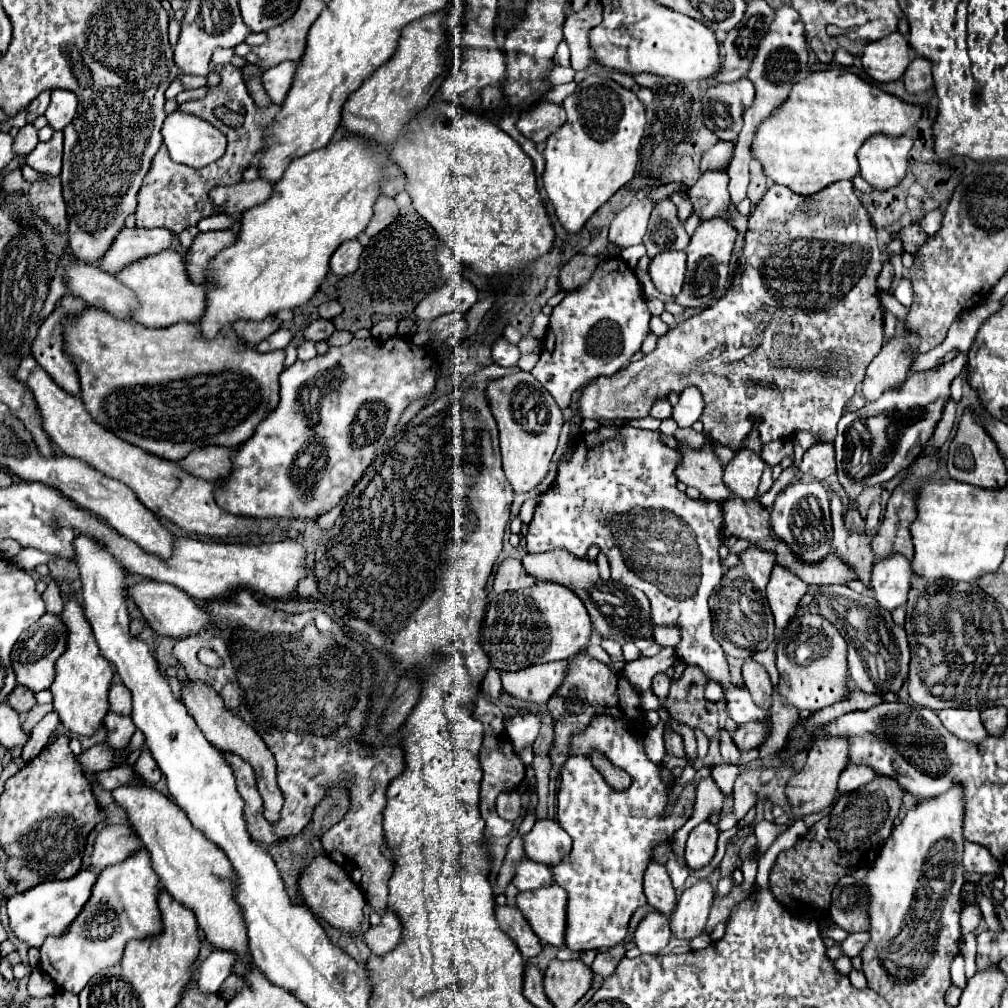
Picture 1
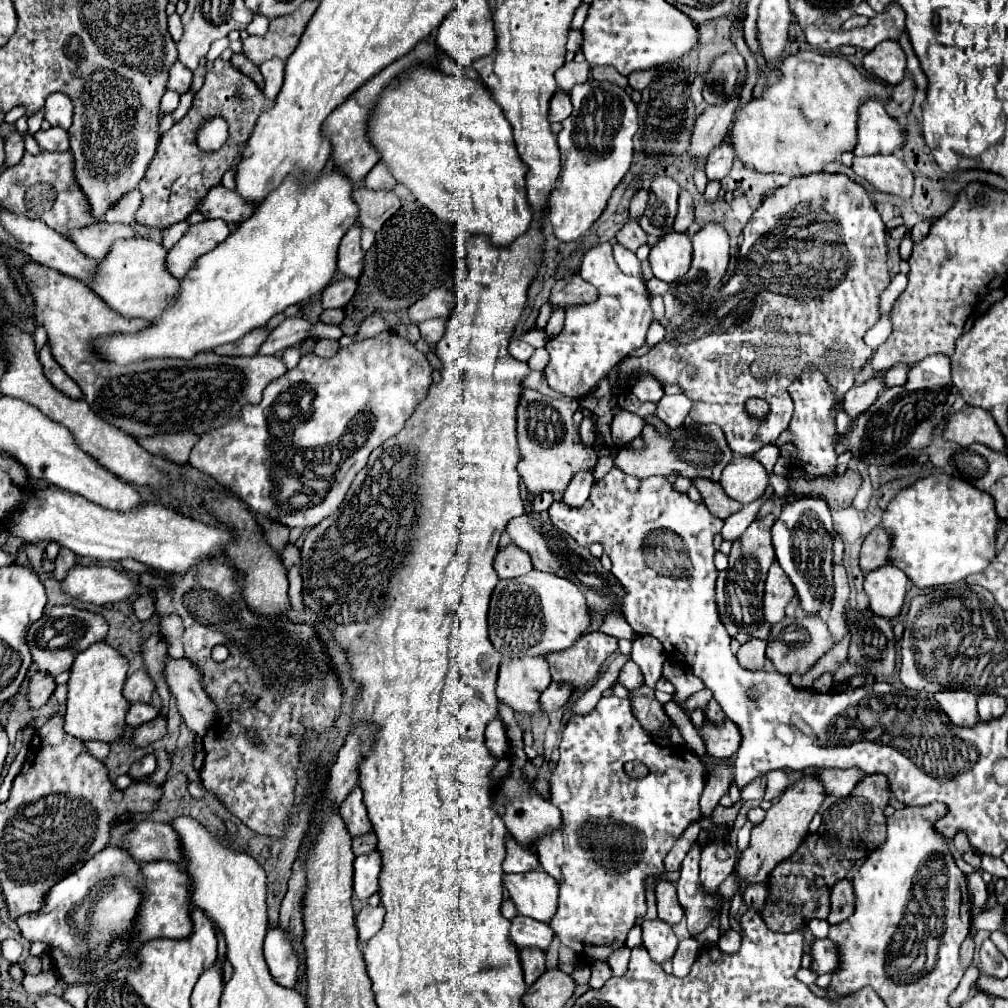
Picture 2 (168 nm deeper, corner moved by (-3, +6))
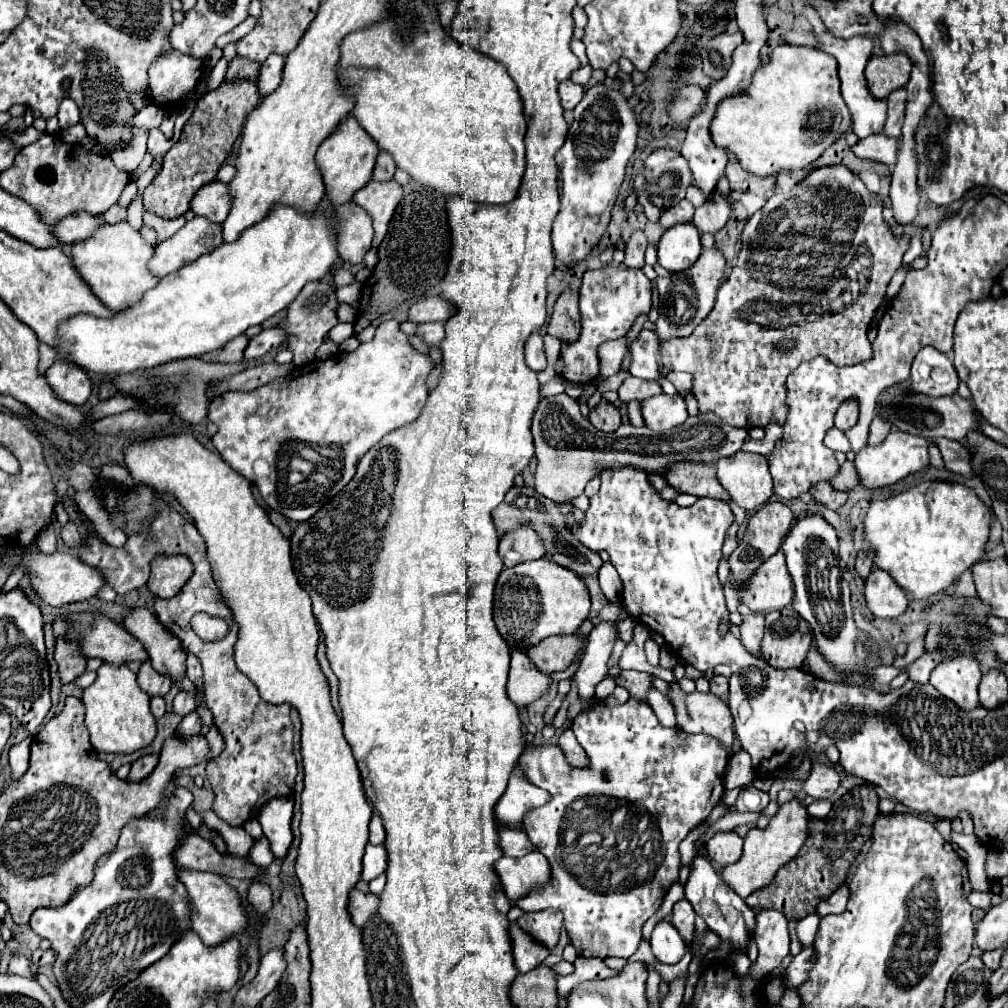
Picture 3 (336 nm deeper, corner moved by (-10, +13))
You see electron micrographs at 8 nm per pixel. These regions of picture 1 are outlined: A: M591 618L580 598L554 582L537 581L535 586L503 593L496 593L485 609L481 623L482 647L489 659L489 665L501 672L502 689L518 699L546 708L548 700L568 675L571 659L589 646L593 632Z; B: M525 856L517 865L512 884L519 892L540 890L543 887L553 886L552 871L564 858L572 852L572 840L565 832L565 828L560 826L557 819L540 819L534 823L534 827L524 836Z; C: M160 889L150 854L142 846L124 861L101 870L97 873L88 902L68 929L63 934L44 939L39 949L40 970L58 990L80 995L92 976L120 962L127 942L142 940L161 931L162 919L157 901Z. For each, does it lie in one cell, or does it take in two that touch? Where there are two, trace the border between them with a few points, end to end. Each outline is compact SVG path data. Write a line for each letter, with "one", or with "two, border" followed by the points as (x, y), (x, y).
A: two, border (570, 659), (535, 663), (528, 665), (524, 669), (501, 673)
B: two, border (526, 857), (539, 862), (551, 868)
C: one

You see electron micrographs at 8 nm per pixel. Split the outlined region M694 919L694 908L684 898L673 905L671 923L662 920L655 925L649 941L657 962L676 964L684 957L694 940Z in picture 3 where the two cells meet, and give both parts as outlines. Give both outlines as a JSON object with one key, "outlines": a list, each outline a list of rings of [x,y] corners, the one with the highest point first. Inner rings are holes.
{"outlines":[[[[686,898],[678,901],[672,908],[672,925],[682,934],[682,938],[690,946],[694,940],[693,934],[695,925],[694,908]]],[[[660,921],[655,925],[651,935],[649,941],[653,957],[656,957],[659,963],[678,963],[689,947],[684,938],[682,938],[682,934],[672,925],[672,922]]]]}

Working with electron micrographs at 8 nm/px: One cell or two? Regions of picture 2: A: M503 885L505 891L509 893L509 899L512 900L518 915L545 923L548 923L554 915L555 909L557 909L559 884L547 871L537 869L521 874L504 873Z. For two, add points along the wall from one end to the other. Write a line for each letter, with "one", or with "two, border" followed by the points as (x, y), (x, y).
A: one

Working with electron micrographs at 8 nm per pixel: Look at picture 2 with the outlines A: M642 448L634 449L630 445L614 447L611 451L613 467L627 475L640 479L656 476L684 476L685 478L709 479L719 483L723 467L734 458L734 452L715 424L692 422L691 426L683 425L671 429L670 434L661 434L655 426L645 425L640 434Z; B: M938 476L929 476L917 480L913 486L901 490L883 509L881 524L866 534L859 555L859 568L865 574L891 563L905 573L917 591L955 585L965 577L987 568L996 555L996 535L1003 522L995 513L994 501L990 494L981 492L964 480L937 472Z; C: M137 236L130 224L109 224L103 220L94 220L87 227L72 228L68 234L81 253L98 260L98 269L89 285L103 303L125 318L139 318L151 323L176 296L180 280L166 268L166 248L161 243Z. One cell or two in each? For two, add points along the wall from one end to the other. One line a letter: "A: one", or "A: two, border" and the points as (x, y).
A: one
B: two, border (879, 526), (890, 536), (890, 547), (887, 552), (888, 562)
C: two, border (136, 237), (117, 239), (100, 261)

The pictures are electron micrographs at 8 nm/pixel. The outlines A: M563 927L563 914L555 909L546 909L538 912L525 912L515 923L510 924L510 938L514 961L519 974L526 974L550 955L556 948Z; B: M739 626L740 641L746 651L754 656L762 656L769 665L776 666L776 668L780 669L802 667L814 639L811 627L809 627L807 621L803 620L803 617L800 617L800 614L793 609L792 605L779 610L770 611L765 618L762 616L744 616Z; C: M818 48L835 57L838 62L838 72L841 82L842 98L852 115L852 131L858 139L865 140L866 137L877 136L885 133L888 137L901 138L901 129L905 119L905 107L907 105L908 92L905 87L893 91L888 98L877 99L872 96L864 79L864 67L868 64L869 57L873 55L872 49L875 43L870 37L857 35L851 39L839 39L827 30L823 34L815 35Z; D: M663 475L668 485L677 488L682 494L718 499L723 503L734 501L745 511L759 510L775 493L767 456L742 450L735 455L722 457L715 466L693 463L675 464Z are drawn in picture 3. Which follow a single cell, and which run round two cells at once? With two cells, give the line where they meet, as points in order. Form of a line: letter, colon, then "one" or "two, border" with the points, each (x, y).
A: two, border (516, 922), (520, 928), (550, 950)
B: two, border (765, 618), (763, 636), (760, 654)
C: two, border (885, 99), (886, 117), (883, 132)
D: two, border (715, 466), (716, 479), (726, 490), (731, 500)

